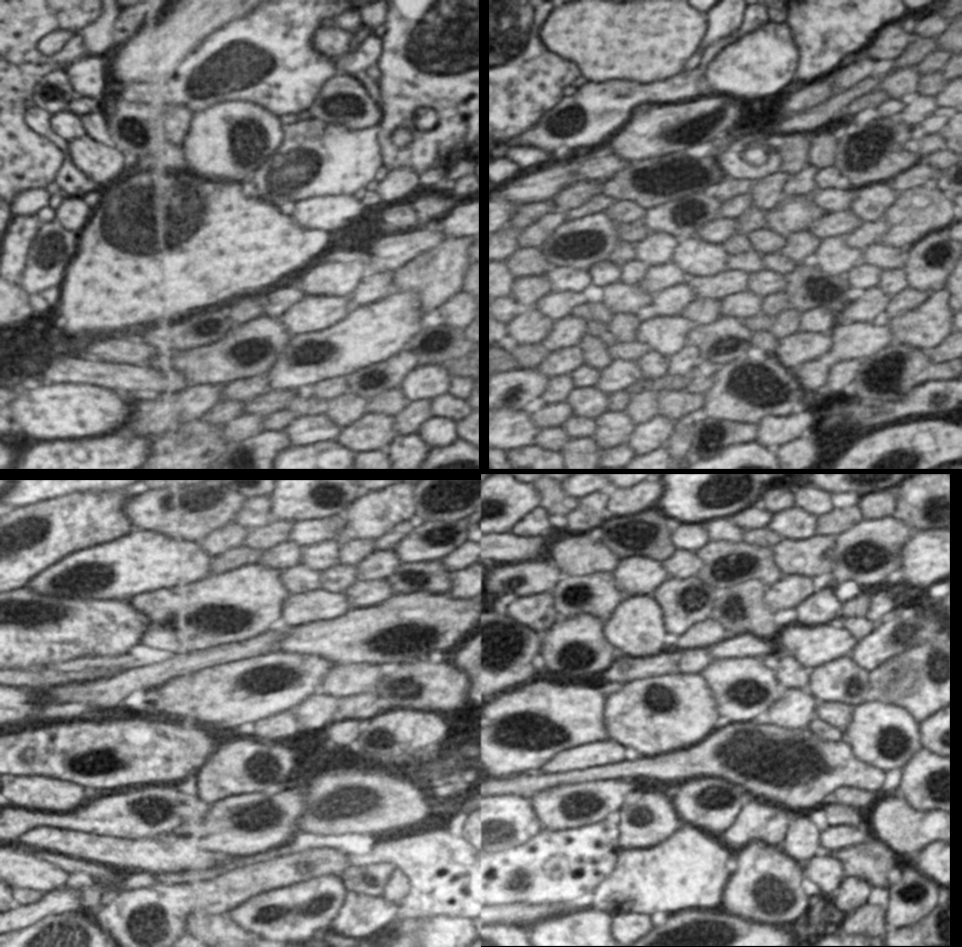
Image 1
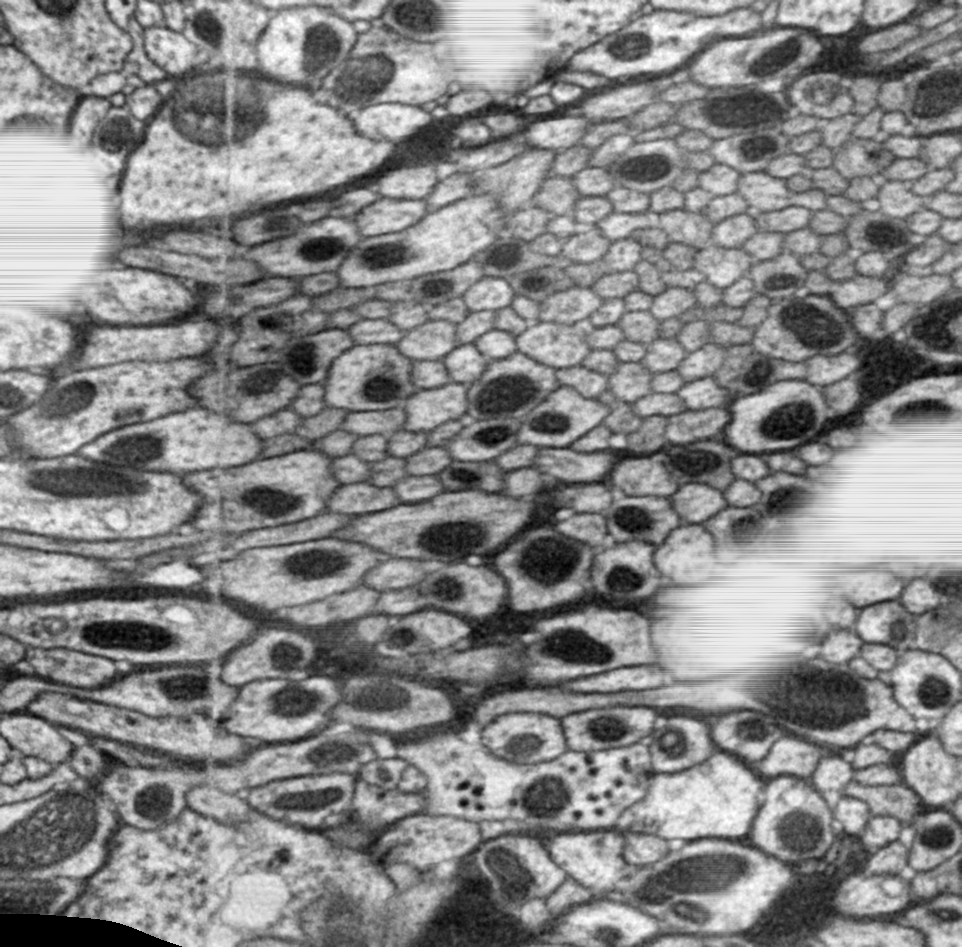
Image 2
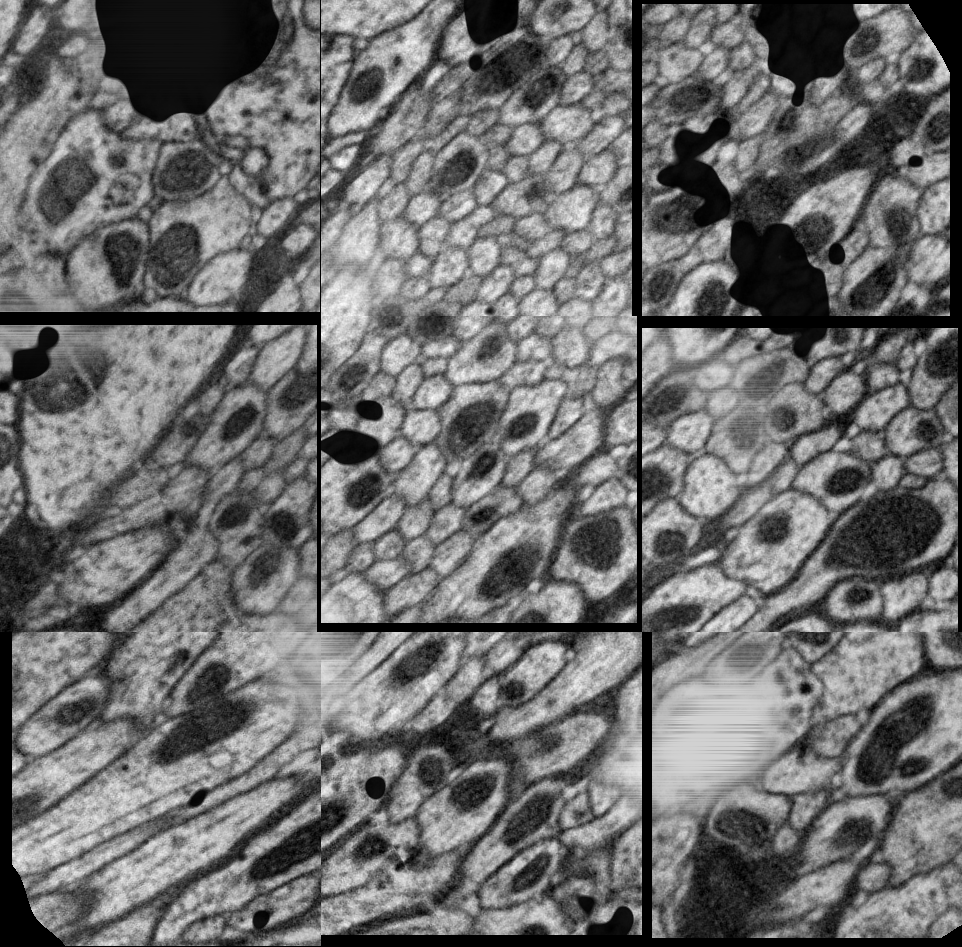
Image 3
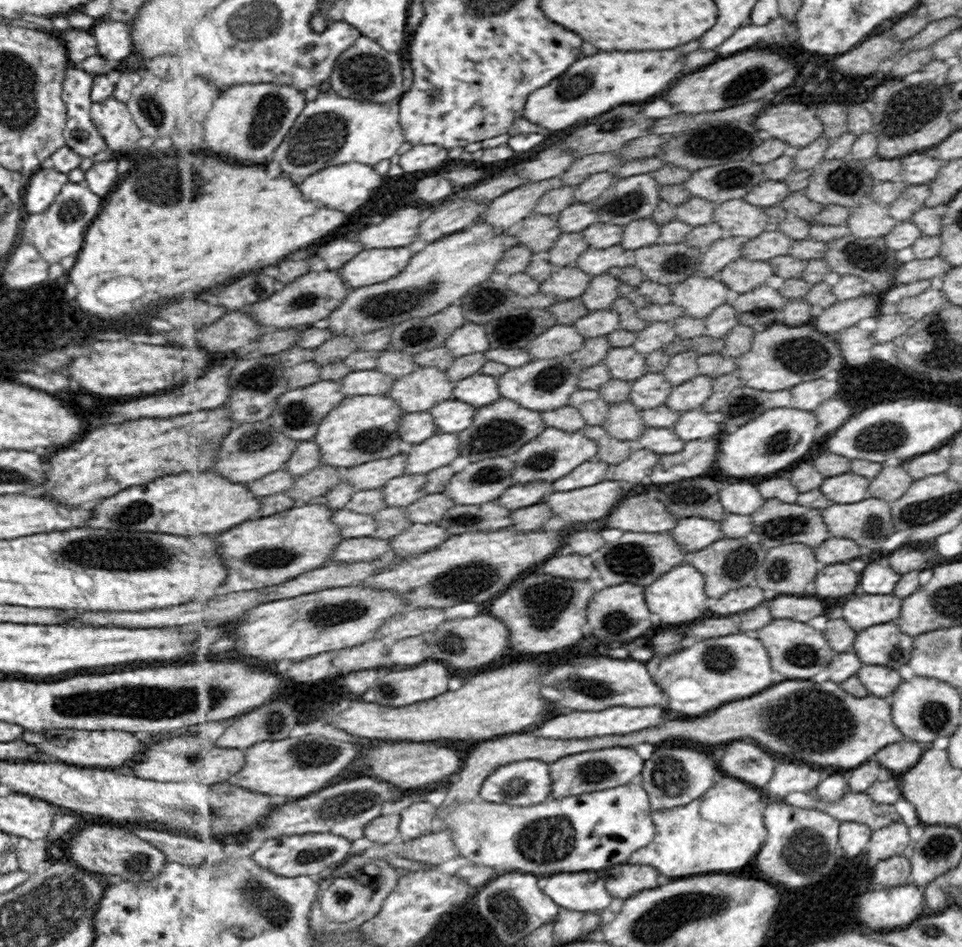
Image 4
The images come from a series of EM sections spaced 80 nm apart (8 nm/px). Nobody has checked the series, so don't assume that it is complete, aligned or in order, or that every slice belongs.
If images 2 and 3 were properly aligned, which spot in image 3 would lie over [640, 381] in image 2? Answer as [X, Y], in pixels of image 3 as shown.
[568, 347]

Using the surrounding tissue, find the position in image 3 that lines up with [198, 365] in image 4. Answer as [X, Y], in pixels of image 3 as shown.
[183, 524]

